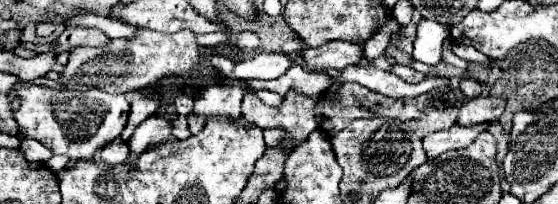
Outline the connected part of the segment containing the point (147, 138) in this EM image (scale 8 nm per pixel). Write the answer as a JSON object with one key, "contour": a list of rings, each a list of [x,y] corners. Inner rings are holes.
{"contour":[[[154,115],[154,117],[148,117],[146,121],[142,121],[136,127],[134,135],[126,141],[128,149],[130,149],[126,165],[136,165],[136,159],[144,151],[148,151],[148,149],[152,149],[152,147],[168,141],[170,131],[172,131],[172,121],[168,121],[168,119],[162,119],[162,117]]]}

